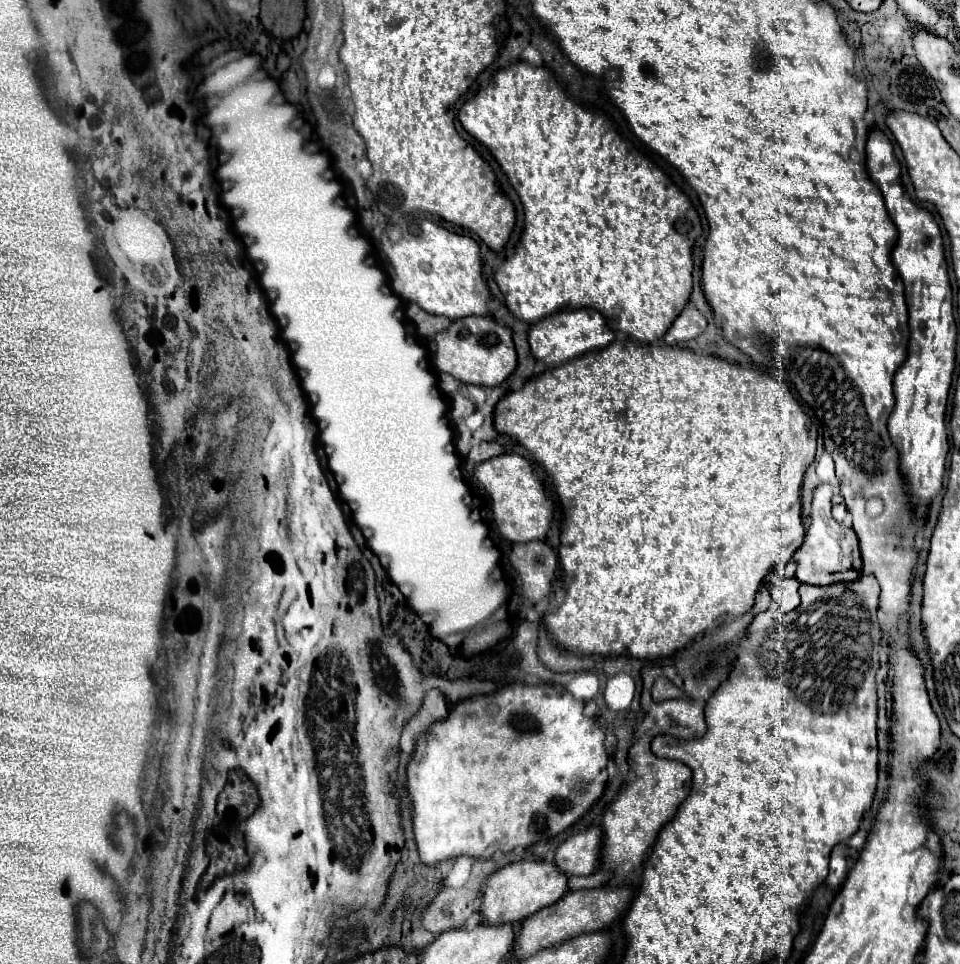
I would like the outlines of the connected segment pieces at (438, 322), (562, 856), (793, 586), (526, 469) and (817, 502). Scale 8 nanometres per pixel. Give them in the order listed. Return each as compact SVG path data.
M408 304L406 306L406 316L416 324L418 332L426 338L432 338L436 332L442 332L444 328L450 326L450 320L444 316L432 316L428 312L424 312L420 306L416 304Z
M588 828L570 836L562 846L554 852L554 866L566 876L588 876L598 866L600 856L600 828Z
M782 578L778 584L772 586L772 598L778 602L782 612L790 612L800 604L800 596L798 596L798 588L800 582L796 578Z
M502 454L488 462L482 462L474 468L476 480L492 498L492 518L496 530L510 542L532 542L544 540L550 520L552 520L552 502L544 494L542 480L534 472L532 464L520 454Z
M818 486L812 492L812 512L810 512L812 524L806 530L802 548L794 552L794 560L798 562L794 576L804 584L826 586L834 582L850 582L850 580L858 580L862 572L862 558L860 558L856 532L832 518L830 498L832 498L832 490L826 486Z

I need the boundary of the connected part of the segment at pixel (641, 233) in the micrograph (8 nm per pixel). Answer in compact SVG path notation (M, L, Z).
M516 62L504 70L497 71L492 81L460 108L458 120L460 120L462 128L474 140L478 140L494 156L494 160L502 166L502 172L506 174L510 186L516 190L516 194L520 196L522 206L524 206L526 220L524 220L524 232L522 232L520 246L516 250L516 254L512 258L504 260L504 264L494 274L494 280L496 280L500 292L504 294L508 312L514 318L518 318L520 322L536 324L544 316L550 316L550 314L556 314L562 310L594 308L604 314L606 324L612 332L624 332L626 336L630 336L642 344L652 344L652 342L660 340L664 336L664 332L668 332L668 328L672 326L672 320L676 320L676 316L684 310L684 306L688 304L690 292L692 292L692 252L690 250L692 250L694 240L702 234L702 226L700 226L700 218L698 218L692 202L688 200L688 196L684 192L680 192L678 186L650 158L646 158L638 152L632 152L630 144L626 140L622 140L616 130L610 128L610 124L604 120L601 113L588 109L569 97L555 75L548 68L542 68L542 66L534 68L532 64Z

